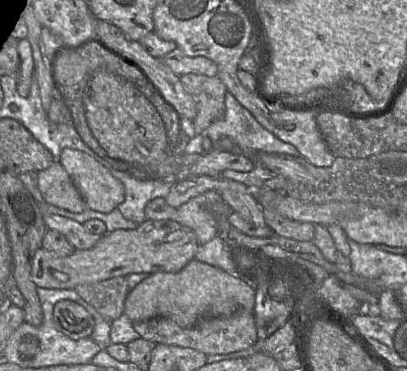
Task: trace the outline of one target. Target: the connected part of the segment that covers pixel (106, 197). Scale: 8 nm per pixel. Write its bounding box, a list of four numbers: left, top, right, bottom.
[58,147,125,213]

